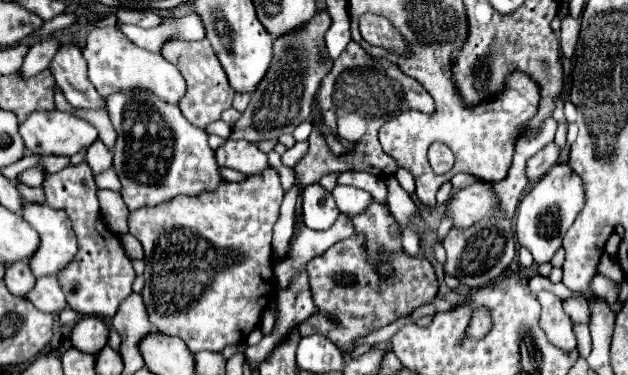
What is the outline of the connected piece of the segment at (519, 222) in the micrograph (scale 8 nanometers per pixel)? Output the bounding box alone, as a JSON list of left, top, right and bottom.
[516,164,584,264]

